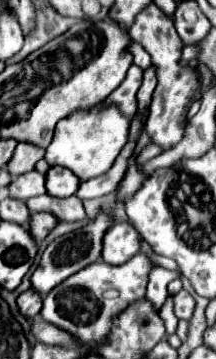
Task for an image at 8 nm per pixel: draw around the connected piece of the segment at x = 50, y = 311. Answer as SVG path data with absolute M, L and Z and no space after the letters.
M137 253L133 259L117 267L97 261L95 265L81 269L79 273L71 275L67 281L51 289L43 299L43 309L39 315L45 321L77 335L81 341L99 341L109 333L111 319L119 311L123 311L129 303L145 297L147 273L151 267L153 261L147 259L143 253Z

